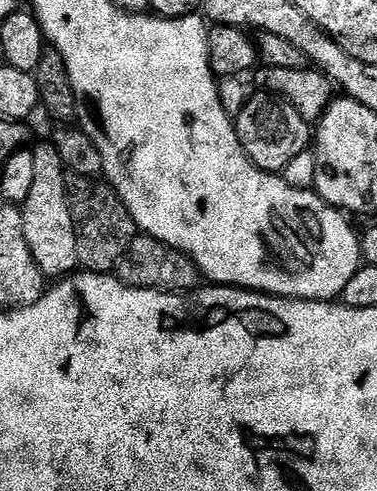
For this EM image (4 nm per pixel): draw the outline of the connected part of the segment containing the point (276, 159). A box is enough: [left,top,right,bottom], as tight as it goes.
[235,91,310,175]

